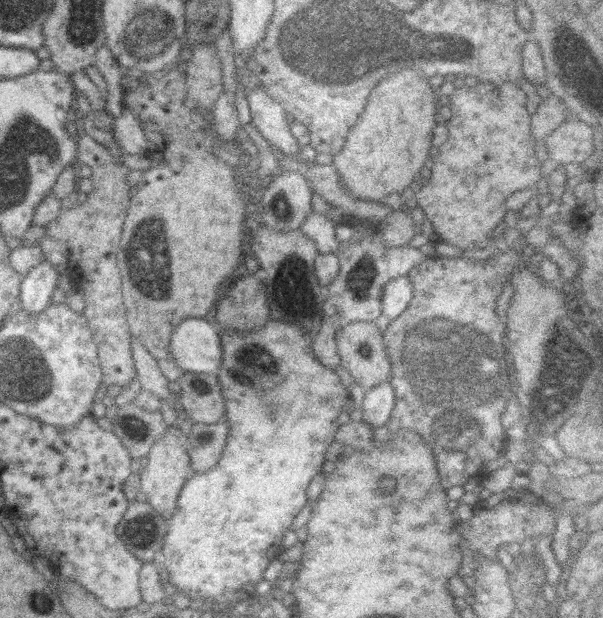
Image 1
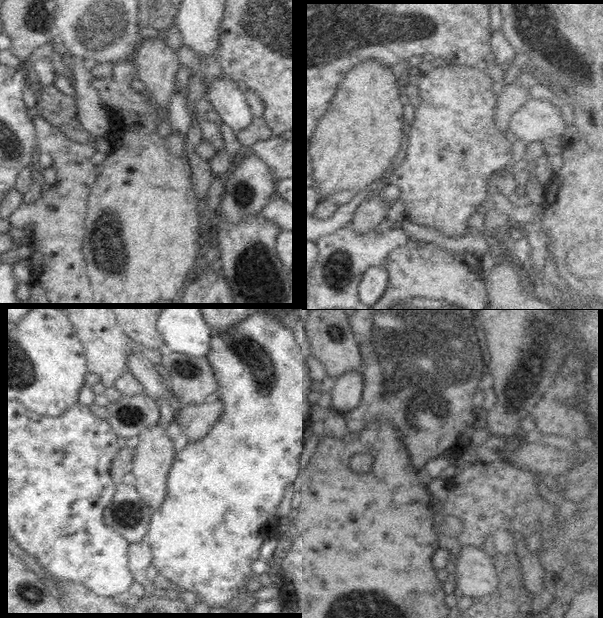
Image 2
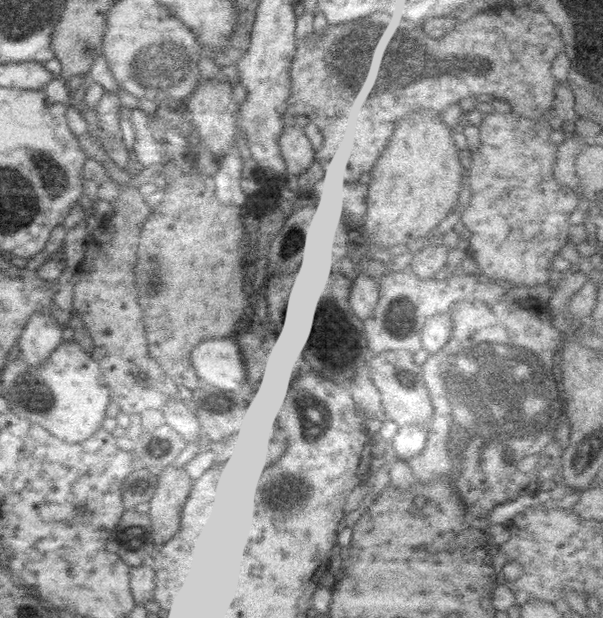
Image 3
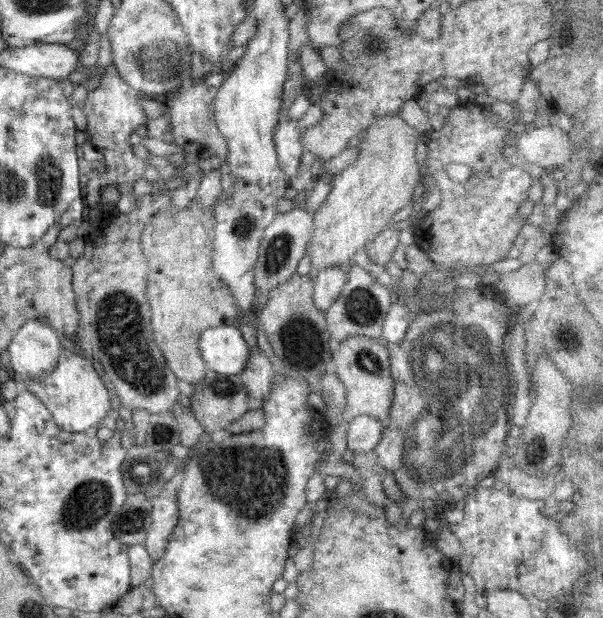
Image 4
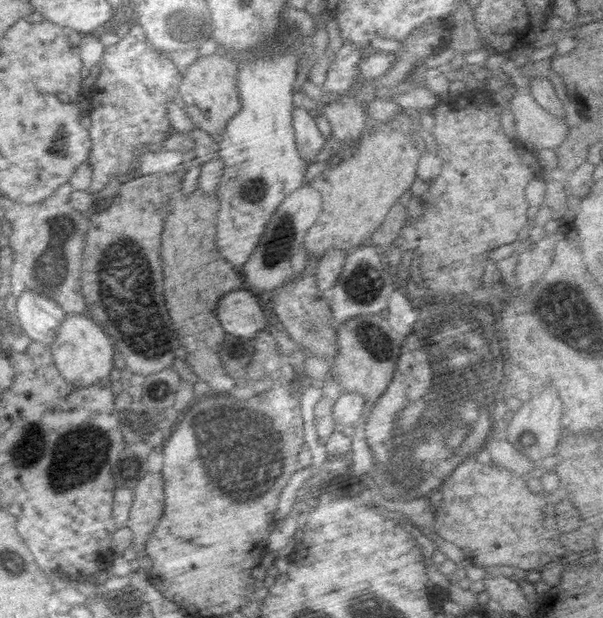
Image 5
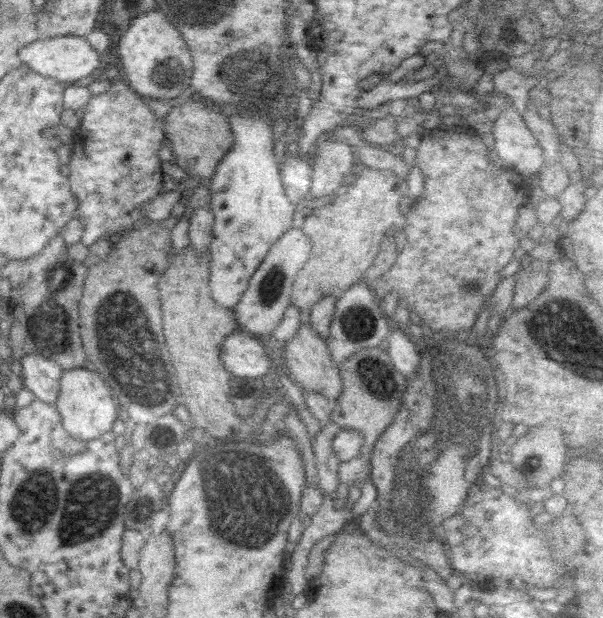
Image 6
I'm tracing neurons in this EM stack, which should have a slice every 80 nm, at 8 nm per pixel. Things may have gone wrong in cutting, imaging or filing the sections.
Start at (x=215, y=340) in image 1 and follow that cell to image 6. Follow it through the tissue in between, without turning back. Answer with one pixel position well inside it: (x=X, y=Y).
(x=242, y=353)

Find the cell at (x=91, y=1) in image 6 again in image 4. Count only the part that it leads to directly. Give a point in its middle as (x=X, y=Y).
(x=44, y=6)

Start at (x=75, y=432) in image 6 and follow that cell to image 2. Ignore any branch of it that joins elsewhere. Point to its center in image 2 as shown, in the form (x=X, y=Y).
(x=40, y=363)

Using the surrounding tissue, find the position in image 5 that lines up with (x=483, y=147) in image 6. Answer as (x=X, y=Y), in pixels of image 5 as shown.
(x=497, y=123)

